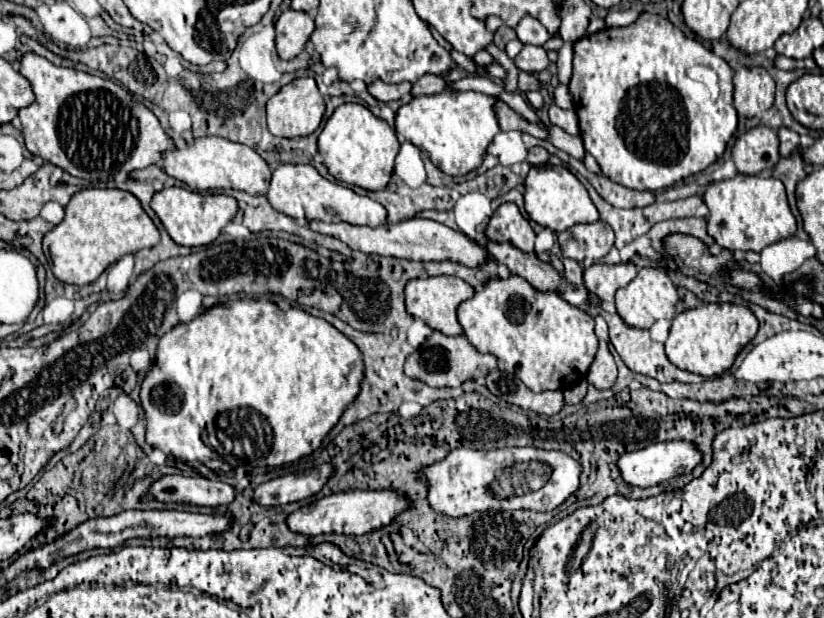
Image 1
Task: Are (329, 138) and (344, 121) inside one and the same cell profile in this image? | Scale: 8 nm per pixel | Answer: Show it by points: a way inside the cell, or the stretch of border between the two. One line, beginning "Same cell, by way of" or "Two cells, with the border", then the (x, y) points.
Same cell, by way of (328, 138)

